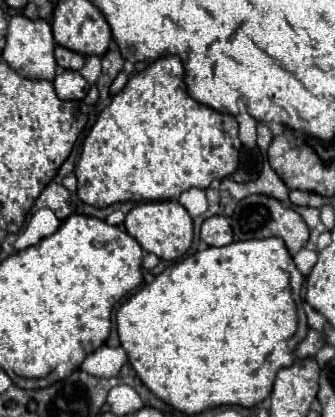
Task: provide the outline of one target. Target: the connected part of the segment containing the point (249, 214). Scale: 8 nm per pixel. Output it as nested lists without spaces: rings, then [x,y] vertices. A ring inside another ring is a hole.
[[[250,195],[250,197],[242,199],[230,217],[230,225],[232,225],[234,237],[238,241],[282,237],[292,255],[296,255],[308,241],[308,227],[304,223],[304,219],[294,209],[284,207],[278,199],[268,197],[268,195]]]

